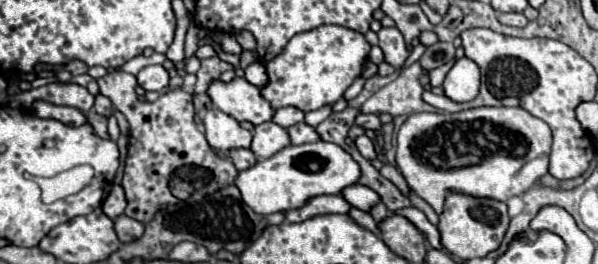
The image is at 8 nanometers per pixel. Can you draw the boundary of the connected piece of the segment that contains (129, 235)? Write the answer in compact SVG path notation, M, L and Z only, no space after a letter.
M125 214L115 220L115 232L117 232L121 242L139 240L139 236L143 236L143 228L145 226L141 222L137 222L137 220L133 220L133 218L125 216Z

